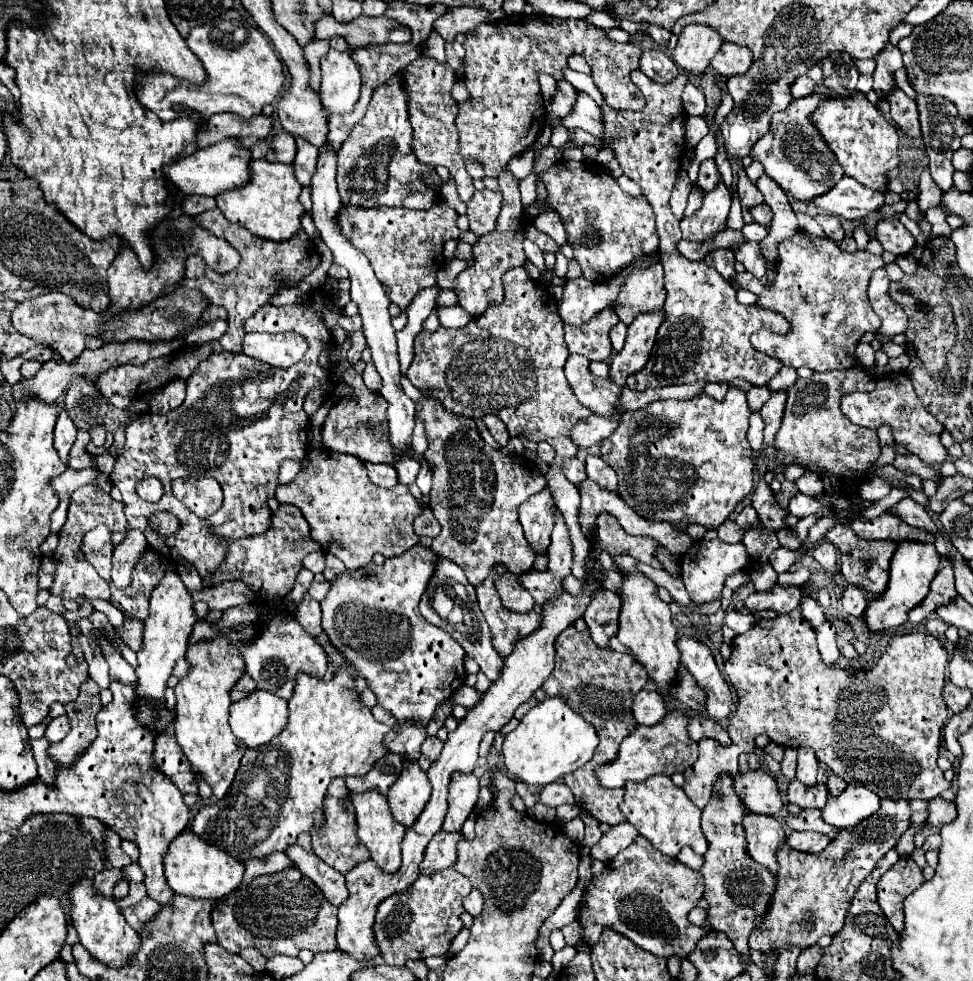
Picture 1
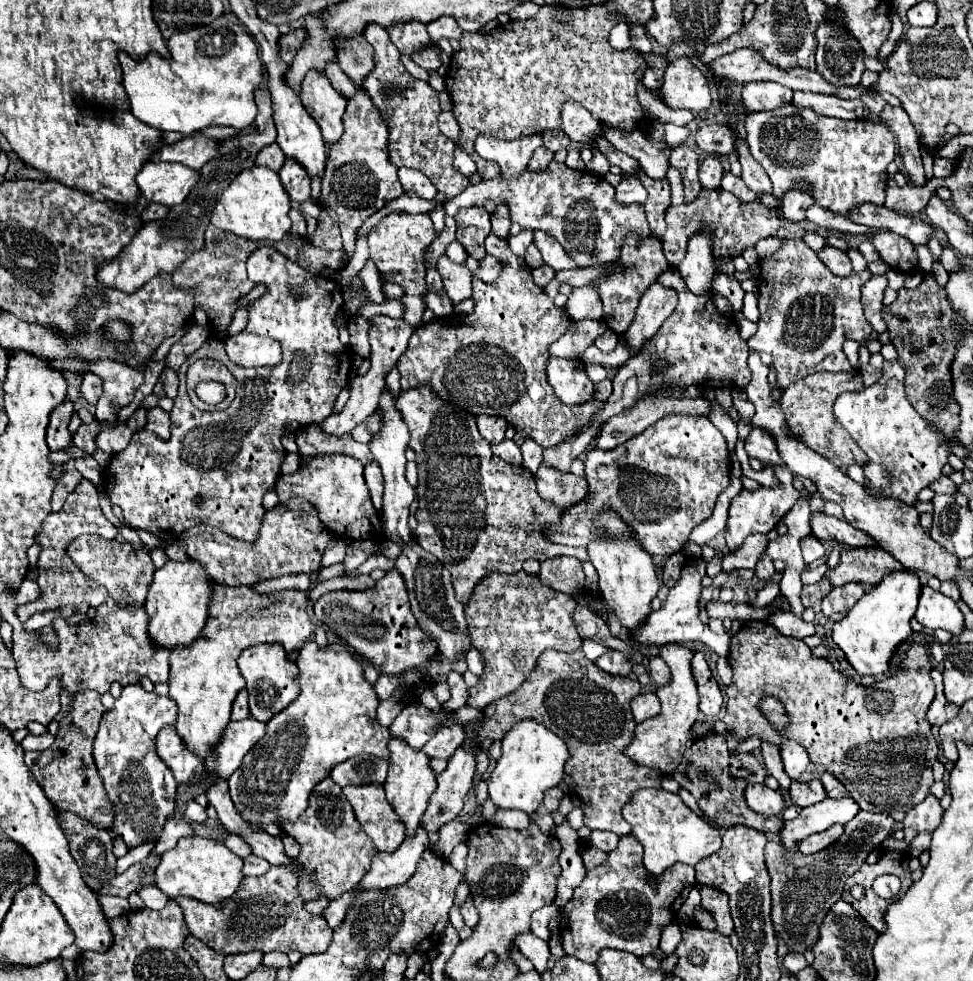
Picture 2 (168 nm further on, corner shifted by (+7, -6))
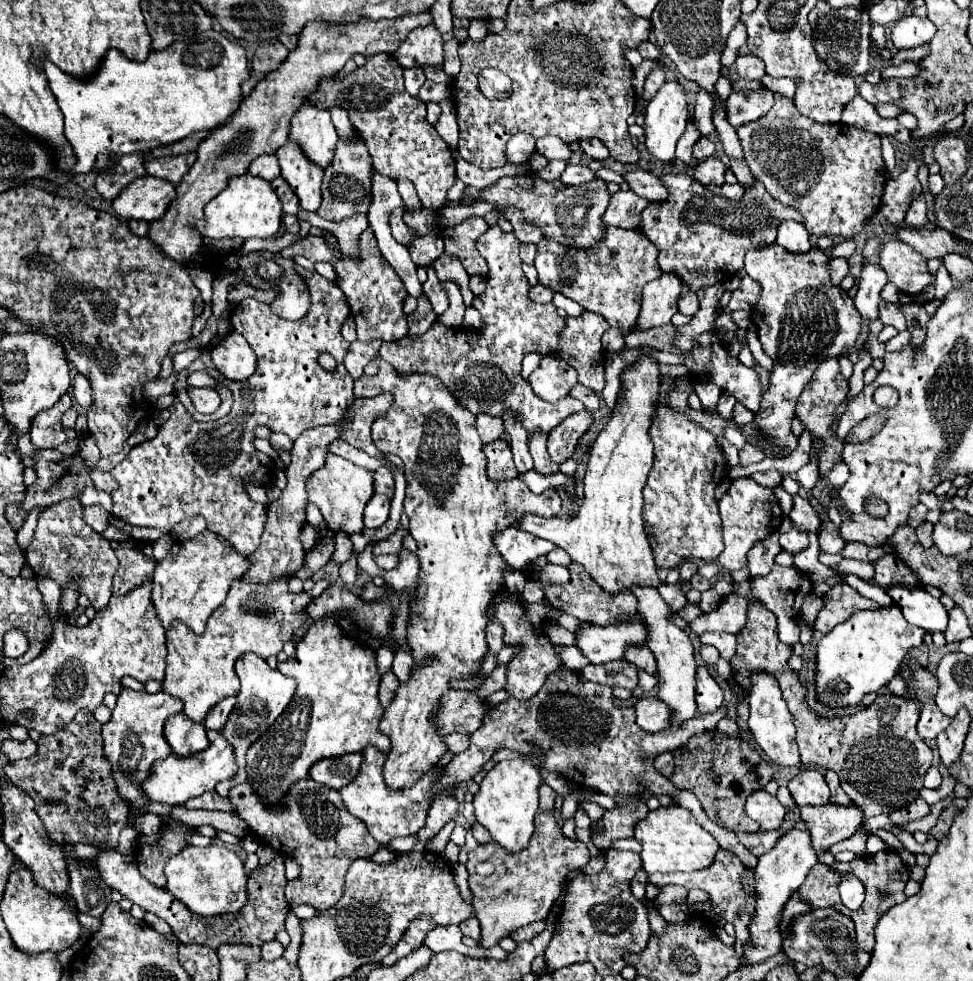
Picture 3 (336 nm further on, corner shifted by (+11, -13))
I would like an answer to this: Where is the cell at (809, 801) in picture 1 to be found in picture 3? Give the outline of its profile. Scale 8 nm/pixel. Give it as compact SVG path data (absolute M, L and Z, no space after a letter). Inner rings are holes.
M814 769L800 771L790 783L788 789L792 797L796 799L798 807L802 805L824 805L830 799L830 789L826 785L826 779L822 773Z

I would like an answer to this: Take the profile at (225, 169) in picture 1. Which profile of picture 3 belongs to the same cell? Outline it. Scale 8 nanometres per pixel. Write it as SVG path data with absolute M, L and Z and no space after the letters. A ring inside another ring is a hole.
M146 175L124 187L122 193L112 201L112 209L122 219L140 219L150 223L166 213L172 199L172 183Z

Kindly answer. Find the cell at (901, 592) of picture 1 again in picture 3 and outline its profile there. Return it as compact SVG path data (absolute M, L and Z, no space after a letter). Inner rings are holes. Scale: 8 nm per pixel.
M892 605L888 609L882 607L878 611L854 613L848 621L836 625L828 635L824 635L818 643L818 647L816 647L816 675L814 675L814 679L816 679L816 699L830 709L858 705L864 699L864 695L876 693L880 687L884 687L898 673L898 667L902 665L910 647L922 645L926 635L928 633L924 629L918 629L918 627L910 625L902 617L902 611L896 605Z

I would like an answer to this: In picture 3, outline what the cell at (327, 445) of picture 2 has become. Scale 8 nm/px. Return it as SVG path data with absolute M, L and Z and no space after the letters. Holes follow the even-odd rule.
M270 433L268 441L270 441L272 449L276 449L276 451L280 451L280 449L290 451L290 447L292 447L292 439L288 439L284 433Z

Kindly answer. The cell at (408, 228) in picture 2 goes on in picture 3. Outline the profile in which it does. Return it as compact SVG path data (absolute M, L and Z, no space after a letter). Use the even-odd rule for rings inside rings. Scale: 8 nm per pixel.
M400 207L392 211L392 215L390 215L390 229L392 229L392 237L394 237L398 243L402 243L402 245L408 247L416 237L414 237L414 233L404 225L402 215L404 215L404 209L400 209Z

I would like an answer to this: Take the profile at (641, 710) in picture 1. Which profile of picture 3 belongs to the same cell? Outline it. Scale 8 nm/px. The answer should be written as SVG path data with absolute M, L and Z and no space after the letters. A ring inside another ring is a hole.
M642 697L636 705L636 725L644 731L662 731L670 727L670 709L658 697Z

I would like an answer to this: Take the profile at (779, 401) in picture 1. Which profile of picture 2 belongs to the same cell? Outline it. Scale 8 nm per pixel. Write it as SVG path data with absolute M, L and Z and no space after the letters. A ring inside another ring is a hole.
M754 428L744 442L744 448L750 458L758 458L760 462L768 462L768 464L784 464L782 458L778 458L778 448L774 446L774 438L770 438L766 430Z

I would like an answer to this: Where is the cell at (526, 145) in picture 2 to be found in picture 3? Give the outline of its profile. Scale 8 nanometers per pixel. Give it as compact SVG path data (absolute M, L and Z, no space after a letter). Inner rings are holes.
M516 133L506 145L508 163L516 163L516 165L528 161L534 151L536 151L536 139L526 133Z

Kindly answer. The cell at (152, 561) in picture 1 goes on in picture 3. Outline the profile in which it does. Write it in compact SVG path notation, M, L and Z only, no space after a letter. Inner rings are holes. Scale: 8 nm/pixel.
M140 541L140 549L132 549L132 543L126 543L124 555L120 559L118 573L114 575L114 595L122 595L142 585L144 577L154 573L156 559L152 557L152 547L146 541Z

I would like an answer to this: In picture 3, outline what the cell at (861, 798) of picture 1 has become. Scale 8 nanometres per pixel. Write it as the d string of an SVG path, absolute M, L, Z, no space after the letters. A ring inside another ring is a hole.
M790 829L780 837L780 841L766 851L756 865L756 905L754 905L754 917L748 925L750 939L744 945L742 953L742 965L758 965L764 963L766 959L778 955L782 951L782 933L780 933L780 923L782 923L782 909L786 901L794 895L794 891L804 883L808 871L816 865L816 853L810 845L810 833L808 829Z

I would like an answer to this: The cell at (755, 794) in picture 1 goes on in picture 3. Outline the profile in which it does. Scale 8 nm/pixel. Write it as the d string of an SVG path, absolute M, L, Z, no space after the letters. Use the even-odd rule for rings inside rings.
M764 789L752 793L746 801L746 815L754 819L762 831L778 829L784 823L784 807L774 795L768 795Z

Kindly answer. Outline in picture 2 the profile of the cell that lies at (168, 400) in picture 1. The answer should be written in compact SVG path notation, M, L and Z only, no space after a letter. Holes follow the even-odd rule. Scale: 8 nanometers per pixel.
M160 406L150 408L150 410L148 410L146 430L156 432L160 438L168 438L168 436L170 436L170 414L164 412Z

